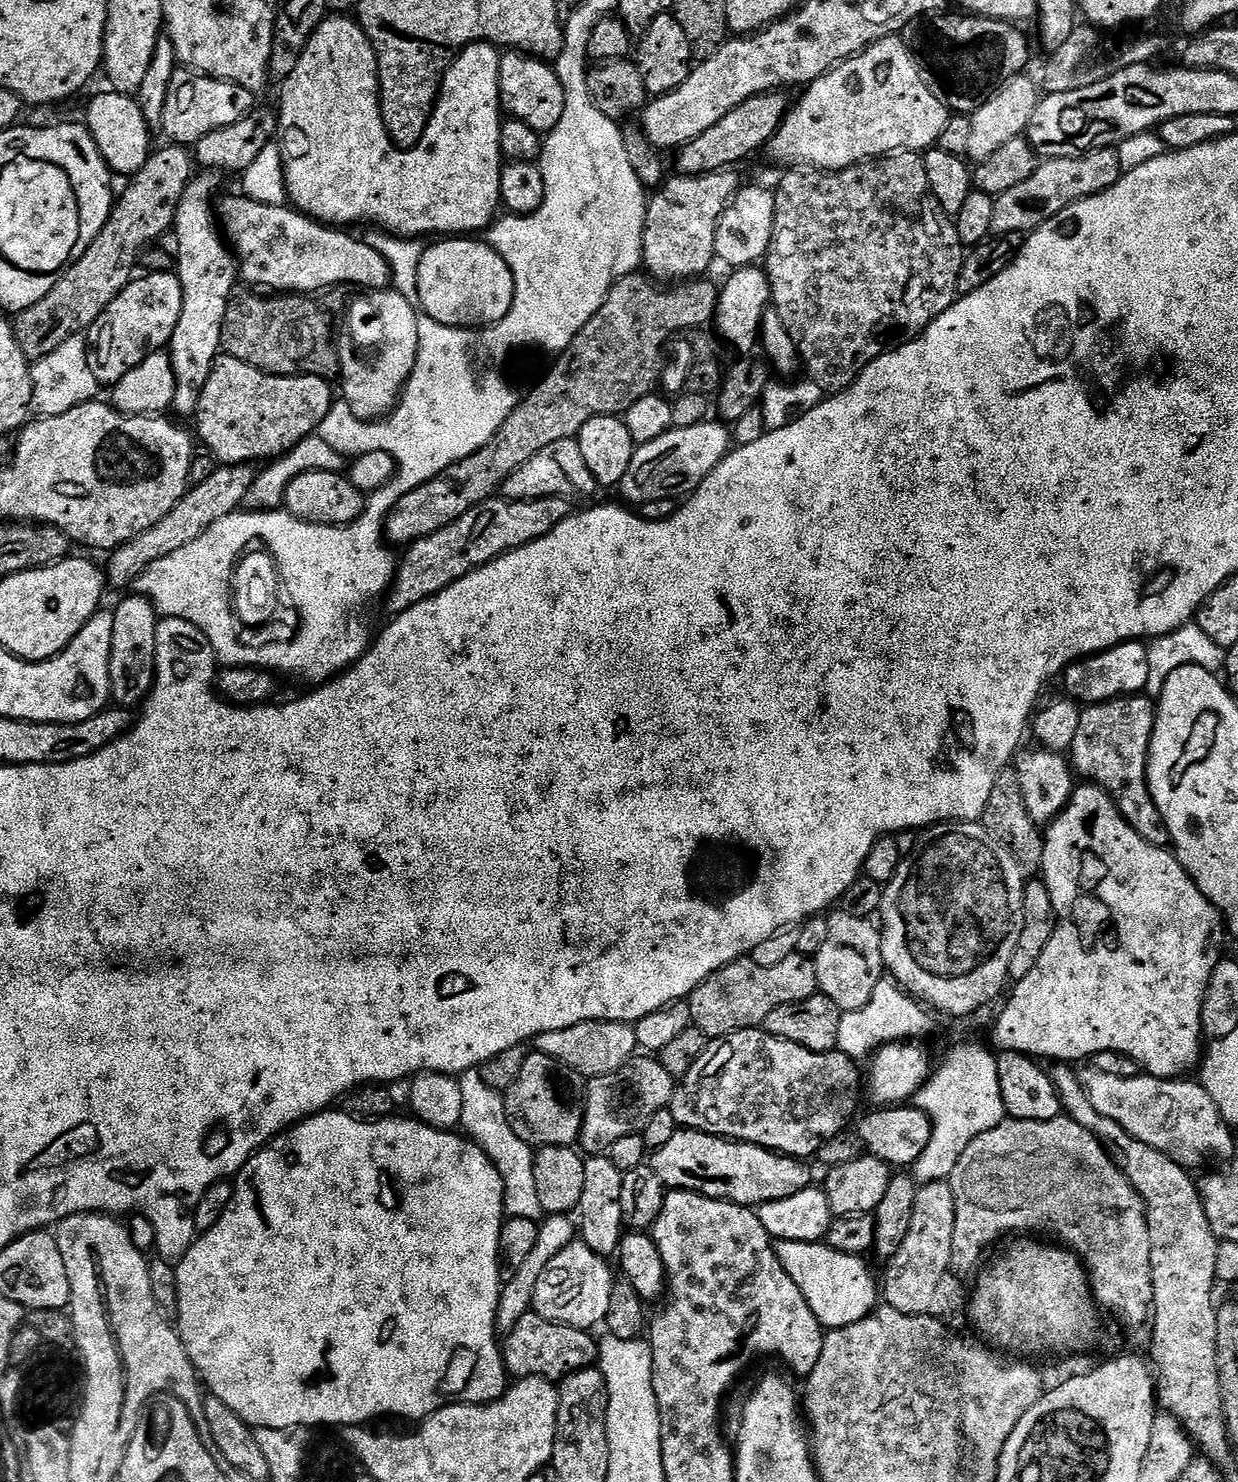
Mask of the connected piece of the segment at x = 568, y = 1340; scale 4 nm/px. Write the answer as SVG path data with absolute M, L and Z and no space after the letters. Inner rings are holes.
M534 1310L528 1311L518 1326L510 1330L502 1340L504 1367L512 1378L521 1376L541 1376L559 1382L570 1372L591 1368L598 1360L598 1340L591 1331L571 1328L565 1324L555 1324L542 1318Z

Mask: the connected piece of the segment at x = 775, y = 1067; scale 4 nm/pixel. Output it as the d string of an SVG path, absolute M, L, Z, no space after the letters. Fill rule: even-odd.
M763 1027L747 1028L709 1043L702 1058L698 1058L677 1083L670 1107L681 1129L692 1128L695 1132L723 1136L726 1140L757 1144L759 1148L768 1148L782 1156L815 1157L822 1145L841 1135L853 1123L857 1115L856 1103L860 1096L862 1100L860 1067L851 1056L839 1050L806 1050L806 1046L774 1038Z

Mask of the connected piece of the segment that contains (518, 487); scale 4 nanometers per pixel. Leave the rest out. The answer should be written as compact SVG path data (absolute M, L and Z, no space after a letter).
M579 439L554 442L554 446L546 446L546 450L538 450L530 462L518 466L510 478L506 478L502 489L505 500L537 500L538 498L562 498L579 502L598 491L594 474L590 474L590 466L586 466L586 458L582 458Z

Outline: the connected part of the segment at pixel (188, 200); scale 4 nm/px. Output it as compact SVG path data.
M211 170L193 175L182 194L182 202L178 202L174 225L174 271L182 282L182 318L178 318L178 326L174 326L170 345L176 383L171 411L188 418L195 417L202 386L206 386L206 378L210 378L210 370L221 355L222 318L226 318L226 306L234 295L232 287L238 284L236 257L214 215L214 201L221 191L220 180Z

